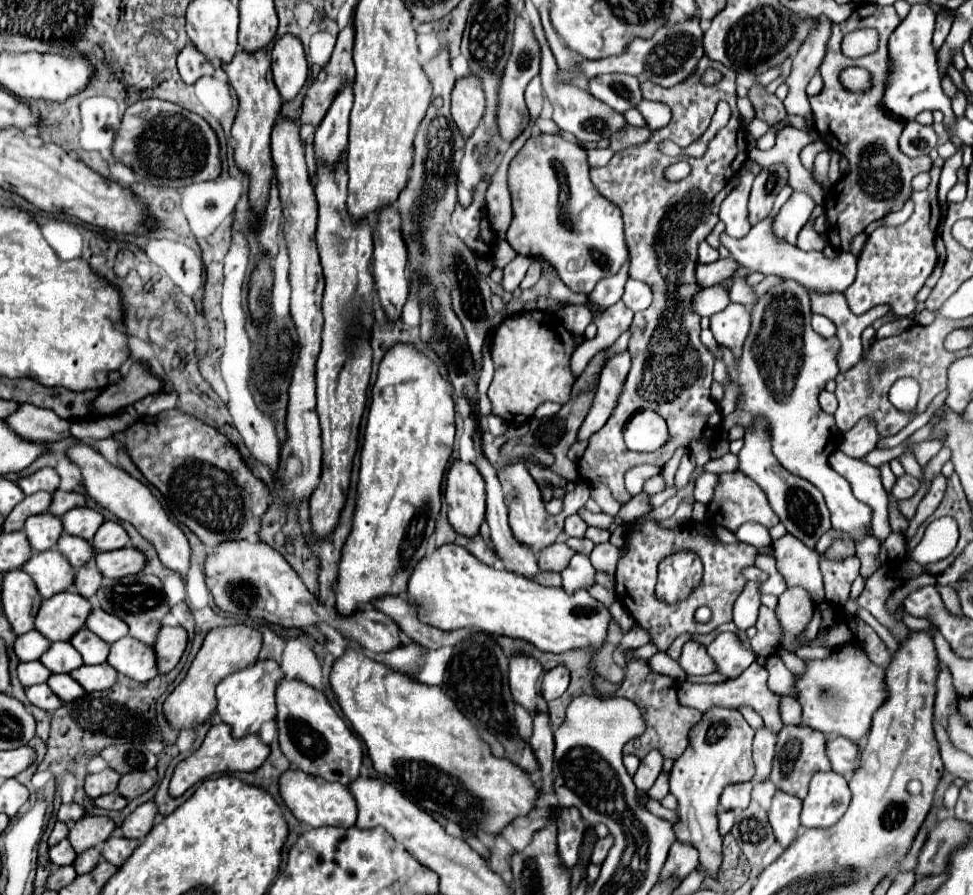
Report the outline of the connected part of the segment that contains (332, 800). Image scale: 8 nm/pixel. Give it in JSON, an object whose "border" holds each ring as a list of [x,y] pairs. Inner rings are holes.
{"border":[[[291,769],[291,771],[285,771],[281,775],[279,791],[281,791],[281,797],[287,803],[287,807],[293,811],[293,815],[311,827],[333,825],[333,827],[349,829],[357,821],[357,805],[355,805],[353,795],[349,793],[349,789],[345,785],[329,783],[325,779],[319,779],[319,777],[303,773],[303,771]]]}

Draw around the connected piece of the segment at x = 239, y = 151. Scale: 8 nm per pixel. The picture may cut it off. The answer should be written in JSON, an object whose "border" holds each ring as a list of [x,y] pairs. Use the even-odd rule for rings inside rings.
{"border":[[[265,49],[253,53],[235,53],[235,57],[221,65],[229,77],[229,85],[235,89],[239,107],[233,119],[231,135],[235,139],[235,161],[241,171],[245,171],[251,179],[249,187],[249,201],[251,209],[261,213],[267,199],[269,199],[269,179],[273,175],[273,161],[271,161],[271,131],[281,113],[281,95],[271,77],[271,57]]]}

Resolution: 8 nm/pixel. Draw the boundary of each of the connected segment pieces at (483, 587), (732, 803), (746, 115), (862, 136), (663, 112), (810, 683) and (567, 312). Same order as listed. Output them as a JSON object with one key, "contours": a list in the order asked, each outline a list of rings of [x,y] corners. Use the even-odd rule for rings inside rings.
{"contours":[[[[447,543],[437,547],[431,555],[423,557],[411,573],[409,585],[407,585],[407,601],[417,611],[423,623],[433,625],[443,631],[453,629],[465,629],[475,627],[487,633],[497,633],[503,637],[517,637],[525,639],[533,645],[537,645],[543,651],[549,653],[563,653],[577,647],[601,647],[607,637],[607,623],[611,619],[605,605],[595,601],[587,591],[577,591],[573,595],[567,595],[561,587],[543,587],[527,577],[517,577],[517,573],[509,571],[497,571],[485,563],[481,563],[477,557],[473,557],[467,549]]],[[[751,781],[747,783],[735,783],[735,785],[727,785],[721,793],[719,799],[719,807],[721,809],[731,809],[731,811],[741,811],[749,805],[749,795],[751,795]]],[[[737,99],[737,107],[739,107],[741,119],[743,119],[745,123],[749,123],[749,121],[755,117],[755,111],[753,111],[753,105],[749,103],[749,99]]],[[[861,3],[857,9],[851,13],[849,21],[833,25],[833,35],[829,41],[829,49],[825,55],[825,61],[821,63],[821,77],[823,77],[823,91],[815,97],[811,97],[811,107],[813,107],[813,119],[815,119],[815,129],[819,137],[835,151],[839,151],[843,157],[849,161],[849,173],[841,177],[825,197],[825,215],[827,215],[827,239],[837,251],[849,251],[851,241],[855,235],[863,233],[865,227],[883,215],[897,211],[905,205],[905,201],[911,197],[913,187],[911,179],[921,173],[931,169],[931,157],[907,157],[899,149],[899,135],[905,127],[905,123],[893,115],[889,115],[881,107],[881,97],[887,87],[887,75],[889,75],[889,49],[887,41],[889,35],[899,27],[901,17],[897,15],[893,5],[875,5],[875,3]],[[861,27],[875,27],[881,35],[881,45],[875,53],[861,57],[861,59],[849,59],[841,53],[841,41],[847,33],[861,29]],[[845,67],[865,67],[873,75],[873,89],[865,93],[851,93],[847,91],[841,81],[839,73]]],[[[645,99],[641,105],[637,105],[637,109],[645,115],[649,129],[661,129],[671,121],[671,109],[665,103]]],[[[845,643],[823,661],[807,661],[807,673],[795,679],[799,703],[803,707],[803,723],[821,729],[823,733],[837,733],[859,743],[871,727],[871,717],[885,701],[883,669],[873,665],[857,643]]],[[[567,305],[557,313],[557,317],[563,321],[565,329],[571,331],[573,335],[583,335],[585,327],[593,321],[591,311],[581,305]]]]}

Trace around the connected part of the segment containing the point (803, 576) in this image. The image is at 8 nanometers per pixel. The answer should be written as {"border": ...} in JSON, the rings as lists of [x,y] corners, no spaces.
{"border":[[[785,533],[777,541],[773,541],[777,571],[785,577],[787,585],[805,585],[811,597],[821,603],[823,601],[823,581],[819,571],[819,555],[809,549],[805,543],[797,541],[791,533]]]}

